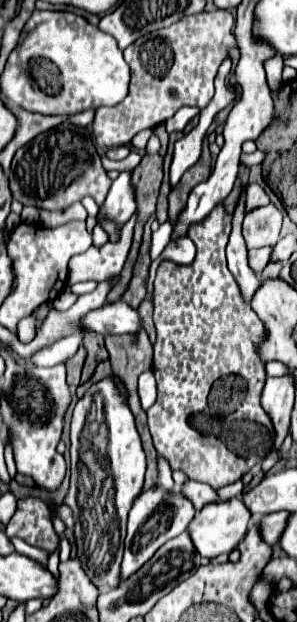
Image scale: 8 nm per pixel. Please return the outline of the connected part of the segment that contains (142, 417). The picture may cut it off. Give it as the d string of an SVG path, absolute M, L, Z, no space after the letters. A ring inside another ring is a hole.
M140 332L140 334L122 334L122 336L106 336L104 338L106 342L106 350L110 354L110 362L112 362L112 370L114 374L120 378L120 382L124 384L126 392L128 392L128 404L130 404L130 410L136 418L136 428L138 428L138 434L142 438L142 446L144 446L144 452L146 452L146 458L148 458L148 470L146 470L146 482L144 482L144 490L150 490L154 486L158 486L158 454L152 446L152 438L150 438L150 432L148 432L148 424L146 424L146 410L140 406L140 398L138 398L138 376L146 370L152 370L152 344L146 336L146 332Z

